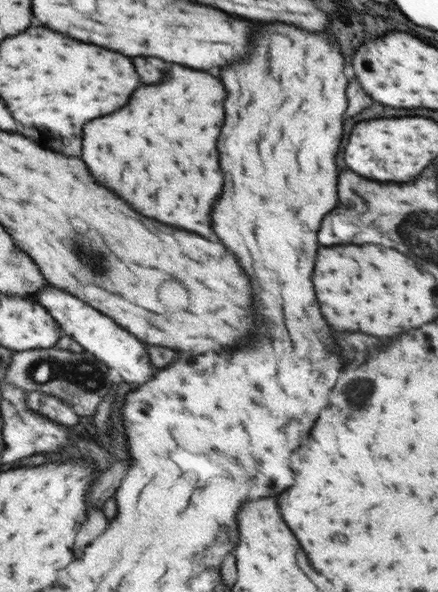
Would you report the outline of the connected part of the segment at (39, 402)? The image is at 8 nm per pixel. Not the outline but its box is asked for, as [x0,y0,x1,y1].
[27,392,79,426]

